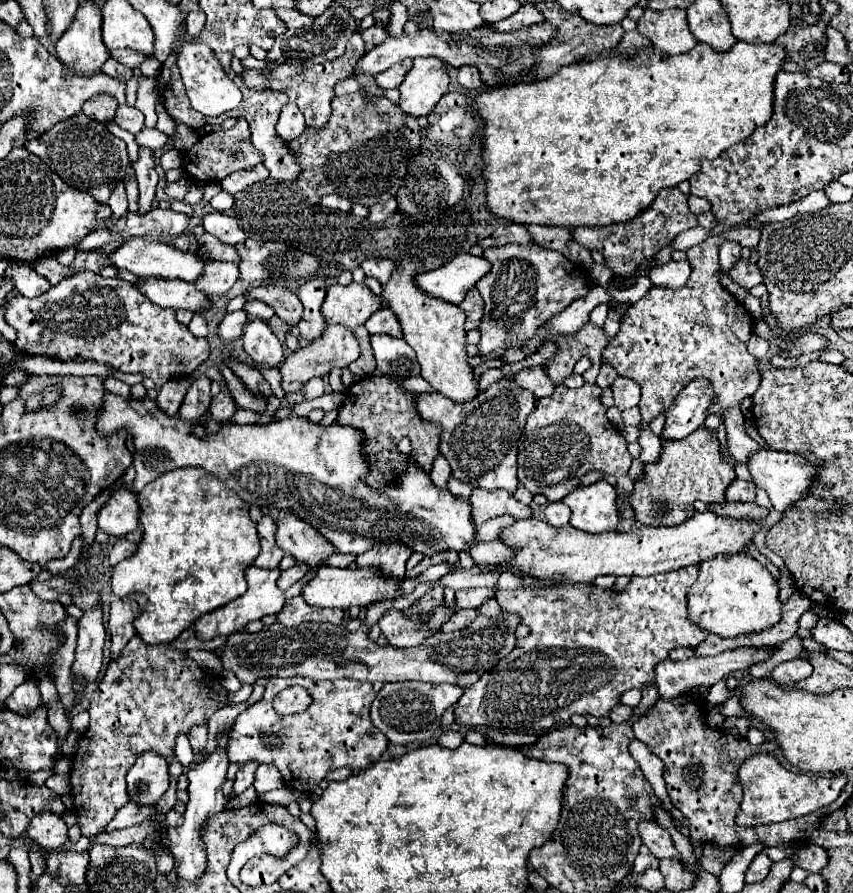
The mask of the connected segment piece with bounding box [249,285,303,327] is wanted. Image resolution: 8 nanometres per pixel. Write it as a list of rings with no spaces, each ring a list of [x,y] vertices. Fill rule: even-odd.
[[[279,285],[255,287],[249,291],[249,299],[259,299],[269,307],[273,307],[277,317],[281,317],[289,327],[295,327],[303,315],[303,305],[299,297],[287,287],[279,287]]]

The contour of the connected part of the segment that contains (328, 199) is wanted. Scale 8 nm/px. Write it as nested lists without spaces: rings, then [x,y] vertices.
[[[325,195],[321,199],[321,205],[329,207],[329,209],[341,209],[341,211],[349,211],[351,209],[351,203],[345,201],[345,199],[341,199],[339,195]]]

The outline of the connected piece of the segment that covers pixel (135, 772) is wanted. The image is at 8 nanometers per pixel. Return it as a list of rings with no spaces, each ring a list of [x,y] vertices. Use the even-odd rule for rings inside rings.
[[[145,751],[137,757],[127,773],[127,791],[131,801],[153,805],[169,787],[169,763],[155,751]]]

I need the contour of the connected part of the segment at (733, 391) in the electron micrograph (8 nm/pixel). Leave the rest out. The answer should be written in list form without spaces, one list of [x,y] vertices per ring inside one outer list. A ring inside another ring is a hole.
[[[737,227],[737,229],[733,229],[733,231],[725,233],[725,235],[709,237],[703,243],[691,247],[687,251],[687,255],[689,255],[689,263],[691,263],[693,271],[691,271],[691,277],[689,277],[687,285],[679,287],[679,289],[657,287],[657,285],[651,287],[651,291],[645,297],[641,297],[637,303],[633,303],[627,309],[627,313],[621,319],[619,333],[609,341],[609,345],[601,353],[603,361],[613,365],[615,371],[621,377],[633,379],[635,383],[641,385],[639,409],[641,409],[643,423],[641,423],[641,435],[639,435],[637,443],[641,445],[641,457],[639,459],[643,461],[643,465],[659,461],[659,455],[661,455],[661,439],[659,437],[651,437],[649,423],[671,405],[671,399],[675,399],[675,395],[685,385],[689,385],[691,381],[695,381],[699,377],[711,381],[711,385],[713,385],[715,399],[717,399],[719,407],[711,407],[711,413],[723,417],[723,425],[727,429],[727,447],[729,447],[733,459],[737,463],[741,463],[741,465],[747,465],[747,459],[755,451],[759,451],[759,445],[751,437],[747,437],[747,433],[745,433],[745,425],[743,425],[745,417],[741,415],[741,409],[739,409],[741,399],[753,395],[757,391],[759,383],[761,383],[761,375],[757,371],[757,359],[747,353],[747,341],[753,335],[753,323],[751,323],[749,311],[729,291],[725,291],[721,287],[719,277],[717,277],[719,275],[719,245],[725,241],[725,237],[742,243],[742,247],[752,249],[756,248],[757,243],[759,243],[761,229]]]

